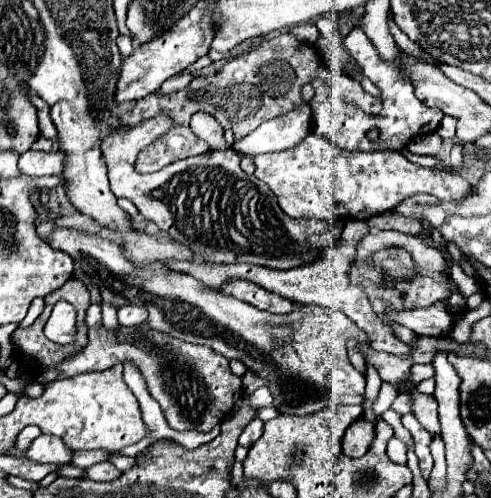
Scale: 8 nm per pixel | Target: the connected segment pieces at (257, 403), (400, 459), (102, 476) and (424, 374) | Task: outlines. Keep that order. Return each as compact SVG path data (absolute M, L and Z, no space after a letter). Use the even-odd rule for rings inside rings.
M261 387L261 389L257 389L255 393L249 395L249 403L251 403L253 409L269 407L273 403L273 395L271 395L271 391L267 387Z
M390 440L387 445L387 455L395 461L395 463L407 464L407 448L400 440Z
M101 461L85 469L85 479L93 479L93 481L113 481L119 475L121 471L117 471L109 461Z
M430 363L427 364L416 364L412 366L410 370L410 381L408 385L416 386L424 379L428 379L434 376L434 369Z

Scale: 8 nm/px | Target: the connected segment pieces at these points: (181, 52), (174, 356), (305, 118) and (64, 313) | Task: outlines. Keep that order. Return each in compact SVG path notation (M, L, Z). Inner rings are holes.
M199 1L195 9L191 9L191 13L187 13L171 31L141 45L127 59L123 59L115 101L117 103L137 101L155 93L165 79L177 75L187 65L207 55L209 49L211 49L211 19L207 19L207 7L203 7L203 1Z
M91 305L87 311L89 325L89 345L67 359L59 367L43 369L37 377L39 383L47 385L55 379L67 379L85 371L103 371L115 363L131 359L143 373L149 393L159 401L161 411L171 429L187 431L209 431L221 423L235 407L235 403L244 395L241 377L233 375L229 361L203 345L193 345L179 341L171 335L153 331L147 323L135 327L119 327L117 331L107 331L101 325L101 305Z
M299 107L287 115L265 121L251 135L233 143L233 149L243 155L259 155L285 151L301 143L311 131L311 109Z
M65 300L57 302L45 327L45 337L57 345L71 345L77 335L75 307Z

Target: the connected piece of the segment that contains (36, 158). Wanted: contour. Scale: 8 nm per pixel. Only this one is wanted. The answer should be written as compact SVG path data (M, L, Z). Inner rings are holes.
M27 151L19 159L19 169L29 177L61 175L65 167L65 155L61 151Z

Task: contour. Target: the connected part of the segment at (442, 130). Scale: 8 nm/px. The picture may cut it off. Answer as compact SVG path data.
M444 115L442 119L442 125L440 123L439 128L437 129L437 133L441 135L443 139L453 138L456 135L456 122L452 116Z

